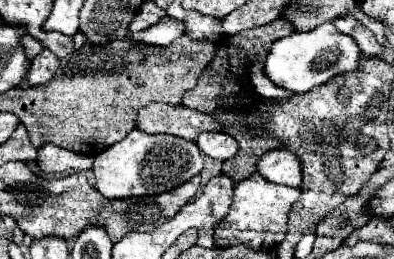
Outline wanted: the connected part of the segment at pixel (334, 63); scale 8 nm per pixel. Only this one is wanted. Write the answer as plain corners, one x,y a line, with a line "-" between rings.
324,22
310,32
294,32
292,36
280,38
272,44
266,58
266,76
282,88
288,88
296,94
304,94
314,86
320,86
332,80
338,74
354,72
362,58
362,50
348,34
334,30
332,22

